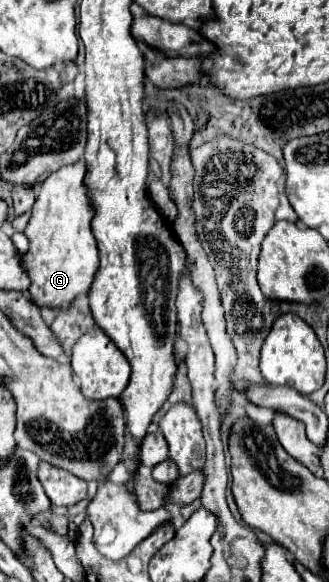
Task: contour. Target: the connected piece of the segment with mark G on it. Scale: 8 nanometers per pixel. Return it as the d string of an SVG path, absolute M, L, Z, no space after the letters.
M84 161L72 167L60 167L60 171L52 173L48 183L40 187L30 223L24 229L30 249L22 257L22 269L30 277L28 293L38 307L62 309L90 291L98 271L98 247L90 219L92 205L88 205L88 189L84 187Z

